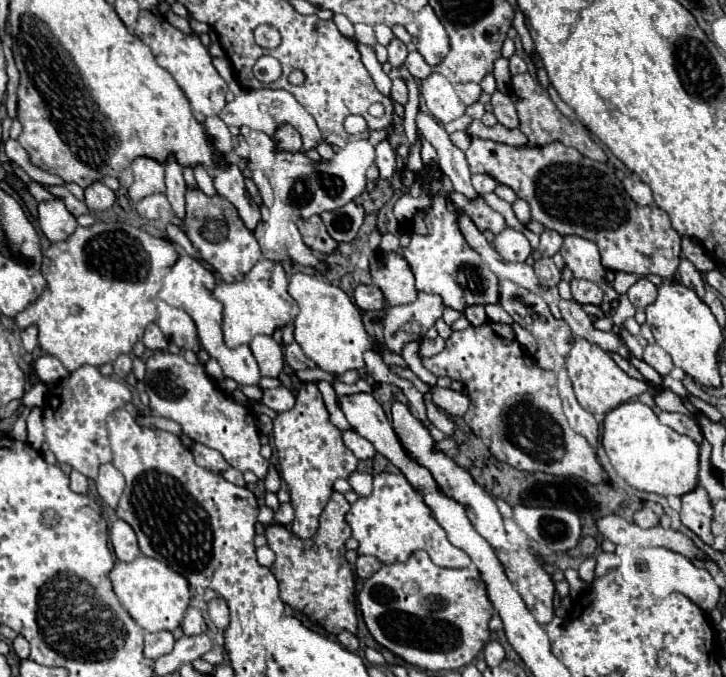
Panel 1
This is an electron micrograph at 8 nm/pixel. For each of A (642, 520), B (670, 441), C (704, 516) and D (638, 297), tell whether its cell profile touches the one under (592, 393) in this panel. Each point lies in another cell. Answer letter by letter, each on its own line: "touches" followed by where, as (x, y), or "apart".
A: apart
B: touches (618, 404)
C: apart
D: apart

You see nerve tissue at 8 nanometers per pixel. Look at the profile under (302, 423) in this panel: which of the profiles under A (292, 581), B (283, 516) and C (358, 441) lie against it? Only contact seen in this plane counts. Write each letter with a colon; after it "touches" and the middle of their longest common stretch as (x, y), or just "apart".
A: touches (318, 522)
B: touches (293, 511)
C: touches (348, 447)

